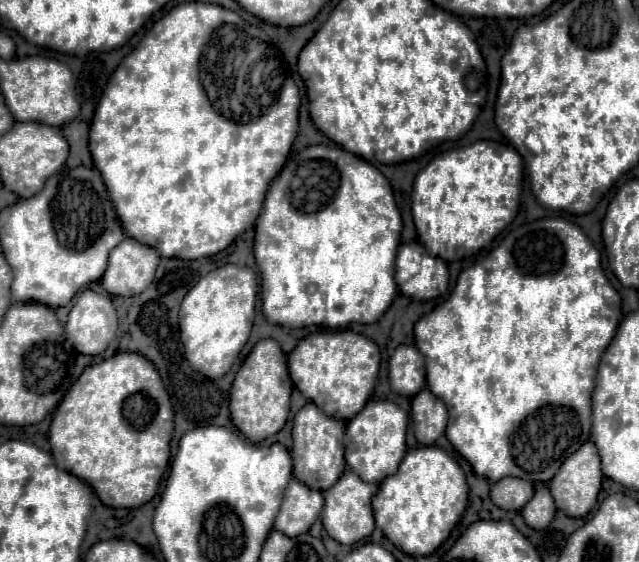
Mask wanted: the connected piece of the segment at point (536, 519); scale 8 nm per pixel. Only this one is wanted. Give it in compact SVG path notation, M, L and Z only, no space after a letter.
M545 485L537 487L533 499L521 509L521 515L531 529L545 529L551 523L555 515L555 503Z

